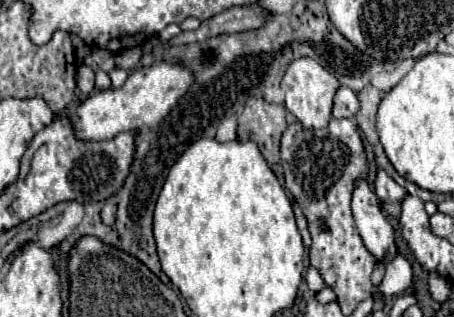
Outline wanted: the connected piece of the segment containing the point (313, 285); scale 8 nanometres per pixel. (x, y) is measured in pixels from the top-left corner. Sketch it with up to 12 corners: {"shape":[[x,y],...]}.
{"shape":[[308,268],[306,284],[312,292],[324,288],[324,280],[316,268]]}

